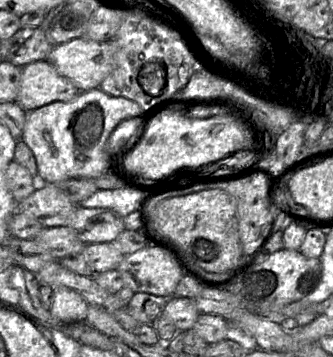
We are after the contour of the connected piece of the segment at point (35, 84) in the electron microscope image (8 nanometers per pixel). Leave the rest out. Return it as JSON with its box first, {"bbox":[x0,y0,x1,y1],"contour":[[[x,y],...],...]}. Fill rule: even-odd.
{"bbox":[17,61,81,112],"contour":[[[35,61],[21,68],[17,103],[31,112],[54,102],[69,102],[81,92],[47,61]]]}

